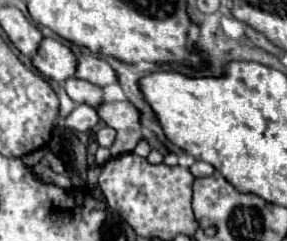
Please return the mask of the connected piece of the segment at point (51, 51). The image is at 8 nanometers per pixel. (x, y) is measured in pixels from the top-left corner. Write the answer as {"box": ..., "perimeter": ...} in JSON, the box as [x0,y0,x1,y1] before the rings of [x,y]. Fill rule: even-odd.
{"box":[32,37,74,81],"perimeter":[[[44,37],[38,51],[32,55],[32,65],[42,73],[42,77],[52,81],[64,81],[74,75],[74,53],[56,39]]]}

